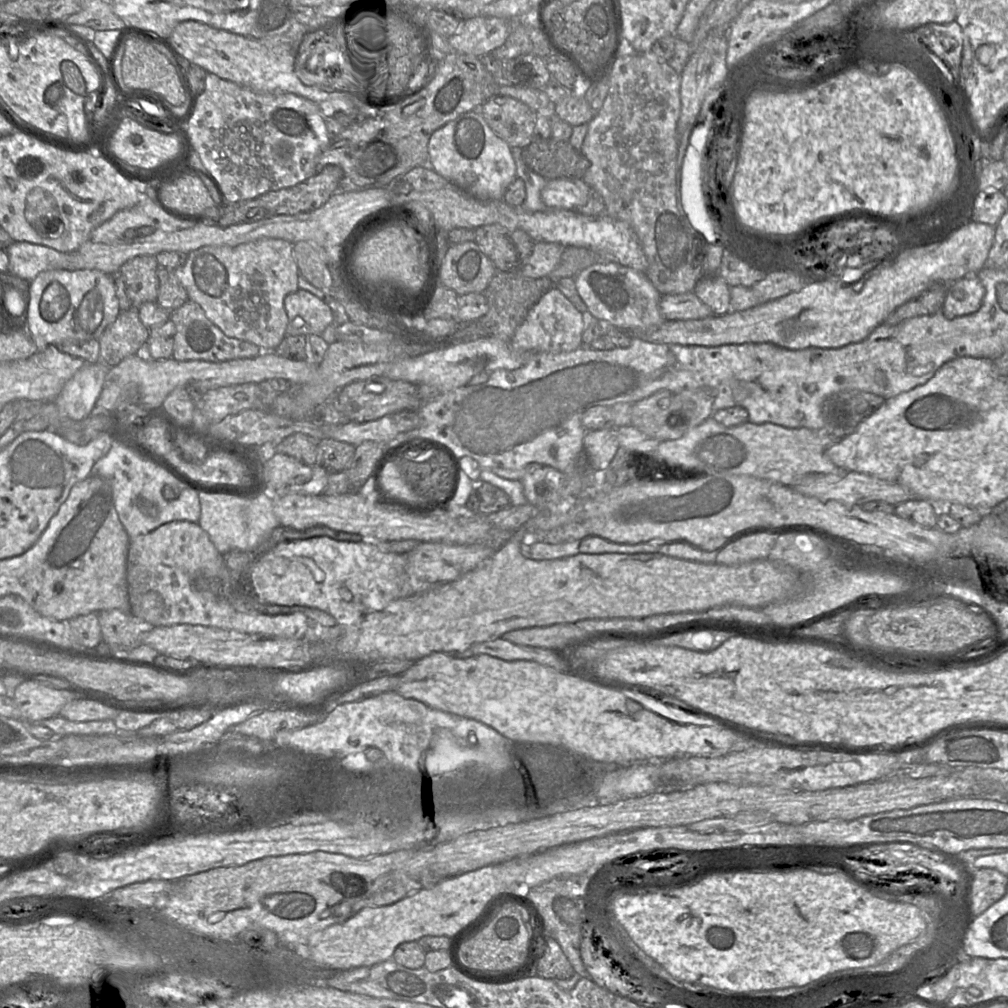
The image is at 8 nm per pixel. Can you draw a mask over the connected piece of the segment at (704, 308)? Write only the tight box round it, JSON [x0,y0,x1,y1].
[659,293,713,321]

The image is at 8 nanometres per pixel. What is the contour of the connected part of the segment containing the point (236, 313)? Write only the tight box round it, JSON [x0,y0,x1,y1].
[174,239,299,351]

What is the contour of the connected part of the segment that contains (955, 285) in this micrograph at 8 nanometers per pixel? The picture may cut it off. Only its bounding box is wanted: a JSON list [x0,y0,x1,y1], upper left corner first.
[941,275,985,319]

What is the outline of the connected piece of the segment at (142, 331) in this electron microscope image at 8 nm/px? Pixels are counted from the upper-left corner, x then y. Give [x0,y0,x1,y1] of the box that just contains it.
[98,307,149,367]

